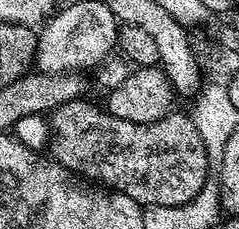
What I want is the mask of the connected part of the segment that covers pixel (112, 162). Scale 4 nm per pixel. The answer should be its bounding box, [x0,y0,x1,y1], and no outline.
[49,99,211,207]

